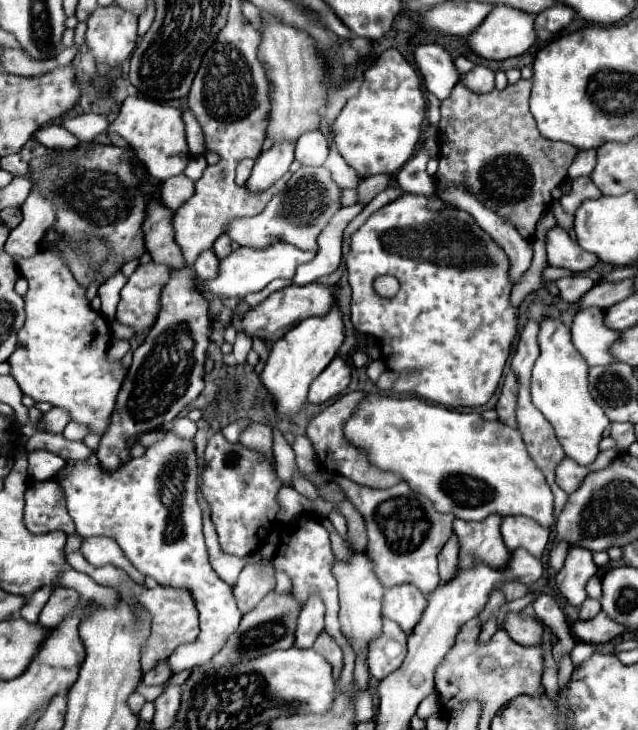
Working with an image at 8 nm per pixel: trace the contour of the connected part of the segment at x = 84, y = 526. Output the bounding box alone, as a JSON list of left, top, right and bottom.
[60,431,244,673]

